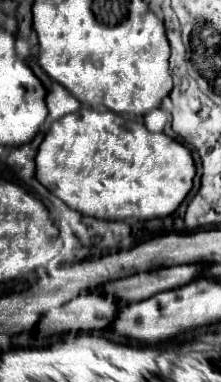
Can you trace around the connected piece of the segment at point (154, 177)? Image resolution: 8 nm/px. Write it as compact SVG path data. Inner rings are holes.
M80 108L52 124L38 148L36 172L38 180L70 208L84 216L104 218L104 220L126 220L136 216L138 220L154 220L174 214L188 192L192 190L192 180L196 174L196 164L190 150L168 138L166 134L154 134L146 130L144 124L130 122L114 112L98 112L90 108Z

